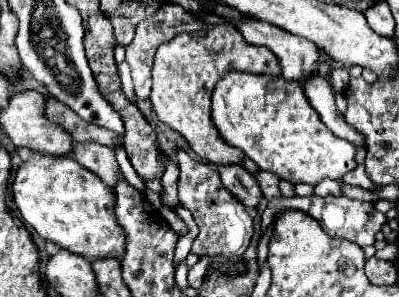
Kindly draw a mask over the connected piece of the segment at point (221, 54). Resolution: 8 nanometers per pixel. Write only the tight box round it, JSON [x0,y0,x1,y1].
[151,22,281,164]

